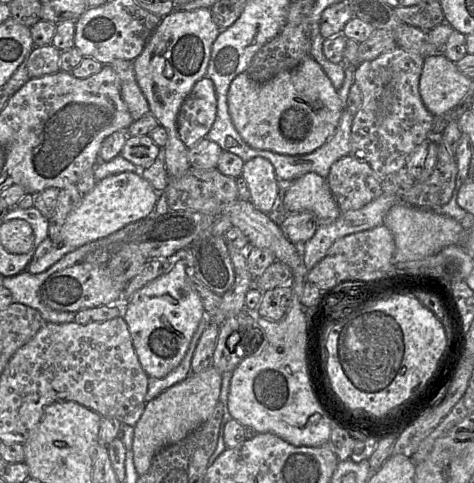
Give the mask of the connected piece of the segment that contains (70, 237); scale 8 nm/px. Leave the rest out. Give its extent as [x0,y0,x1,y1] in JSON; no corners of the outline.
[27,172,158,274]

